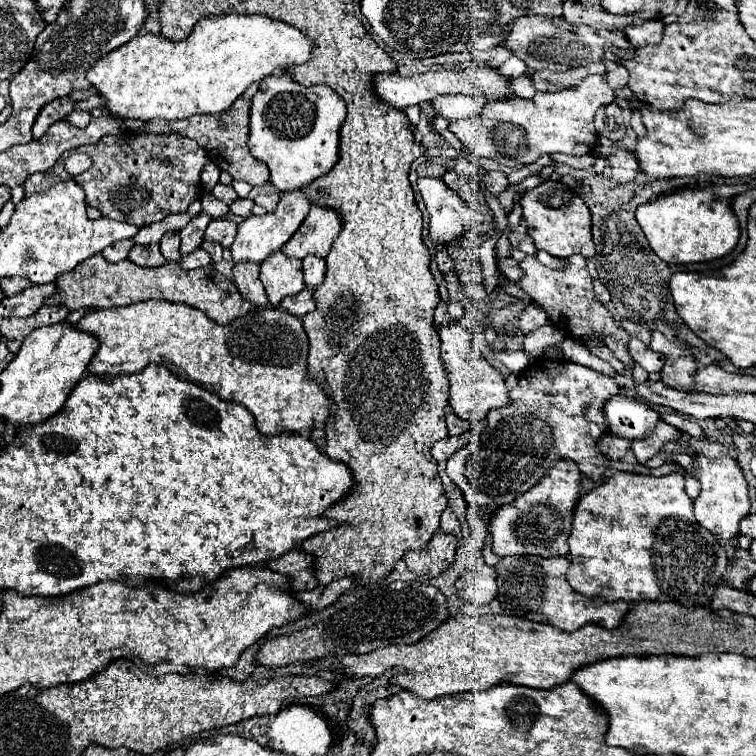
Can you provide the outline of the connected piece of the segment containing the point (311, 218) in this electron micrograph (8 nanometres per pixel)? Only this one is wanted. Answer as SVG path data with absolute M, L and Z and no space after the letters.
M312 203L306 221L302 221L302 227L298 229L298 235L294 235L294 239L290 239L290 243L286 243L282 251L294 259L304 259L310 253L326 257L340 229L342 215L336 209Z

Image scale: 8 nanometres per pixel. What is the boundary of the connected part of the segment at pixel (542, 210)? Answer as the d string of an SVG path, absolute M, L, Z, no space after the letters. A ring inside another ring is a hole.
M542 181L532 191L526 191L522 197L522 213L528 223L528 235L534 239L536 249L544 249L554 257L582 255L586 259L596 255L592 241L592 213L578 197L578 193L558 181Z

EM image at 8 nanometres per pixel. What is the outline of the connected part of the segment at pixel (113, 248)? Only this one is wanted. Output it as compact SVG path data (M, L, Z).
M122 239L118 243L112 243L110 247L106 247L106 251L102 251L104 259L110 263L118 263L122 259L128 259L130 249L134 247L134 239Z

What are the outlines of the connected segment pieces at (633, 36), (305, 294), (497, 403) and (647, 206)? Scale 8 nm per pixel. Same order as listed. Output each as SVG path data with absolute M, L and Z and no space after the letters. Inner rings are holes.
M642 21L642 25L626 25L624 33L630 39L632 47L644 47L644 45L654 45L662 41L662 31L664 31L664 23L662 21Z
M304 289L298 295L290 295L290 297L282 299L280 307L286 309L288 313L294 313L296 317L304 317L306 313L310 313L310 311L316 309L316 301L312 297L312 291Z
M440 323L434 327L440 337L442 361L444 361L446 373L448 373L446 377L450 381L450 399L448 401L450 401L450 407L454 409L454 413L466 421L478 421L478 419L486 419L490 409L504 407L508 403L508 389L504 385L504 377L474 347L472 331L458 323Z
M710 185L710 187L683 188L648 201L636 209L636 221L642 227L654 253L676 265L702 263L730 253L740 237L738 217L732 211L733 191L744 191L746 185Z

